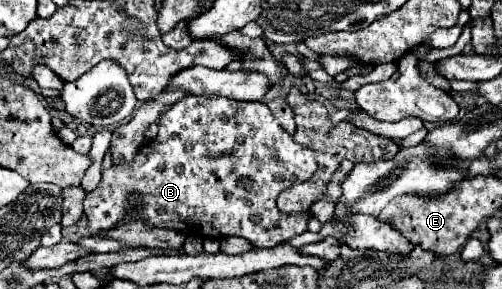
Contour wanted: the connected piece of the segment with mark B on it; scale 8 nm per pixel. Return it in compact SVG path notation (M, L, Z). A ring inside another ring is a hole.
M187 96L161 114L157 138L145 144L131 164L111 166L109 170L103 170L99 186L85 198L87 230L91 234L97 234L99 230L129 220L127 198L131 194L139 194L143 196L141 218L145 218L151 226L173 228L197 238L241 236L255 248L271 248L307 230L307 214L299 212L287 216L279 212L275 202L281 190L293 186L295 182L309 180L315 170L315 152L293 142L293 136L287 134L279 122L275 122L275 116L263 102L235 102L223 96ZM241 176L253 178L253 186L245 188L239 182Z

